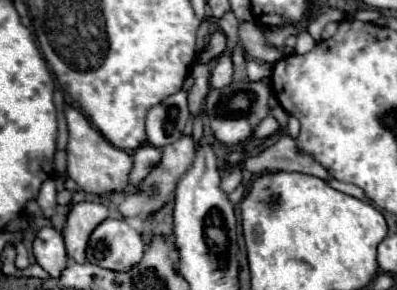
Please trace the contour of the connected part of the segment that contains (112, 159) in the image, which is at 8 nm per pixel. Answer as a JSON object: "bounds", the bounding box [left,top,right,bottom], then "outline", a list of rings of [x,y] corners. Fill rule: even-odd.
{"bounds":[64,105,132,195],"outline":[[[64,105],[66,111],[66,123],[68,123],[68,145],[66,145],[66,155],[68,155],[68,175],[88,193],[94,195],[106,195],[106,193],[126,193],[128,185],[128,173],[132,169],[132,157],[110,145],[102,133],[98,133],[90,121],[72,105]]]}

